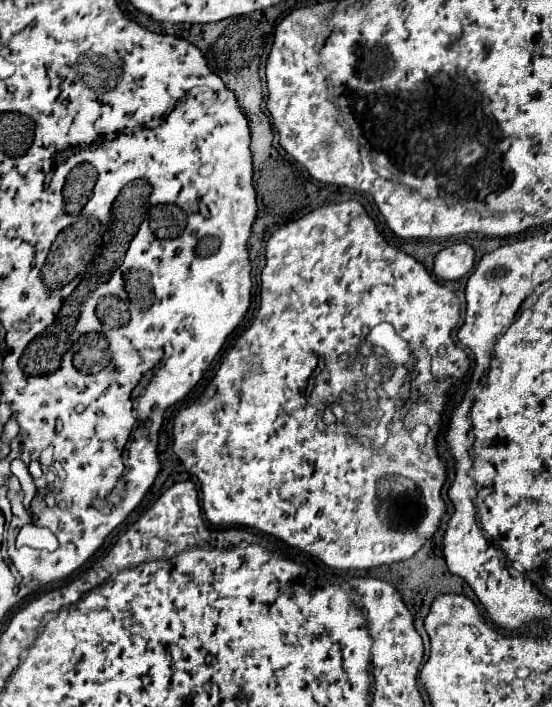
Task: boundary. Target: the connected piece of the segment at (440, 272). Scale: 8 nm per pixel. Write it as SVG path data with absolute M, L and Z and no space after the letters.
M467 243L449 245L435 255L433 273L445 281L461 279L471 271L473 259L475 259L475 251Z

